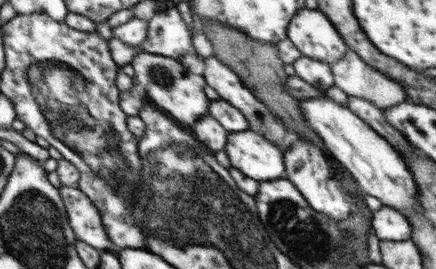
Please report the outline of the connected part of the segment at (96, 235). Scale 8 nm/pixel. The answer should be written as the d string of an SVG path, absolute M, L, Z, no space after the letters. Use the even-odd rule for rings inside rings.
M61 185L69 224L77 234L78 240L85 242L101 252L115 251L120 248L109 237L104 224L101 224L99 209L79 188Z

